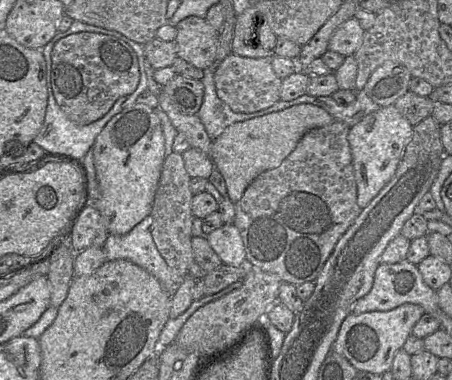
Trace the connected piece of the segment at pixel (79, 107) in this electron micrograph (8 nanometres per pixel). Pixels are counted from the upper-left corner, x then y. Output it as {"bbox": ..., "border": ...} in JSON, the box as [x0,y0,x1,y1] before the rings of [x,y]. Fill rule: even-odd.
{"bbox":[50,32,139,125],"border":[[[79,32],[60,39],[51,52],[50,83],[57,105],[77,125],[102,118],[120,97],[132,94],[139,83],[138,59],[125,42],[106,34]]]}

